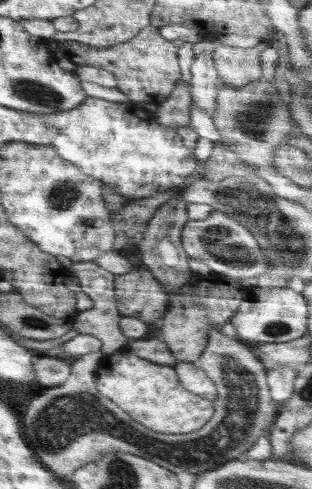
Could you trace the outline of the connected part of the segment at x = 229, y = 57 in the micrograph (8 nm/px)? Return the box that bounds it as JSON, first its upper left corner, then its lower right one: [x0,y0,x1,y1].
[212,41,268,87]

